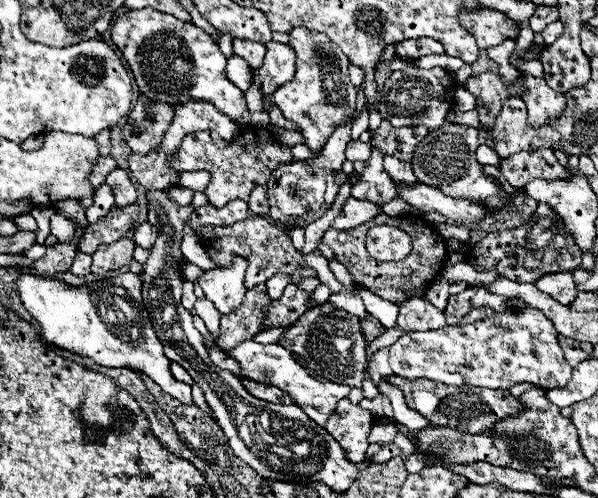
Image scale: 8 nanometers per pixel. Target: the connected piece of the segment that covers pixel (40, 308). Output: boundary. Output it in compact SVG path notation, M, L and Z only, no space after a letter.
M26 270L20 274L16 286L20 290L24 308L38 322L48 344L82 358L92 358L100 366L142 372L172 398L180 400L182 404L192 404L190 386L172 376L170 360L164 356L164 348L152 328L152 322L148 320L148 312L140 296L142 280L138 274L126 272L116 278L72 288L60 280L34 276Z

